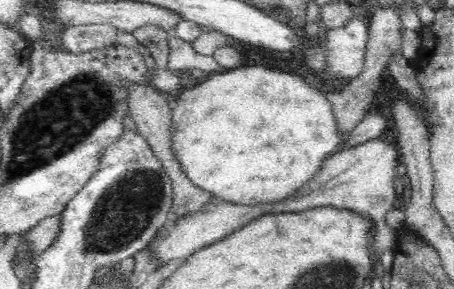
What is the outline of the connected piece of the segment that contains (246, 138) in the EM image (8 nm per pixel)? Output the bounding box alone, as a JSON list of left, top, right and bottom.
[171,66,345,206]

